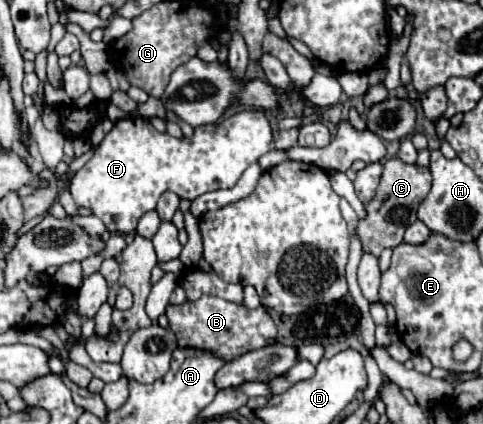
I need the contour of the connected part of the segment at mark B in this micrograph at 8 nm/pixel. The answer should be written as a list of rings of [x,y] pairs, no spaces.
[[[210,294],[200,296],[194,302],[186,300],[184,304],[168,304],[166,316],[168,316],[168,328],[178,338],[178,346],[206,350],[224,360],[234,360],[246,352],[264,348],[276,342],[278,338],[278,328],[264,306],[250,310],[242,304],[228,302],[224,298]]]

